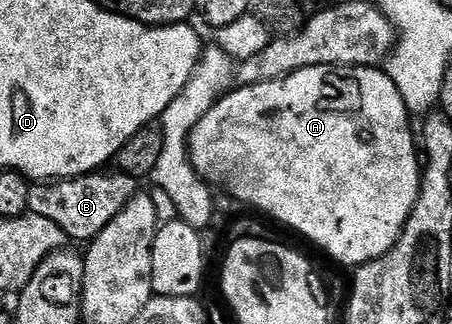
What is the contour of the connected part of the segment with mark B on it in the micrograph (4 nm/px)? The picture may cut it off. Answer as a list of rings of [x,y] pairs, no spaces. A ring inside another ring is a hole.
[[[91,173],[80,175],[76,179],[60,179],[57,181],[42,181],[31,186],[28,205],[29,214],[48,217],[48,221],[53,221],[64,229],[67,240],[83,239],[89,241],[112,221],[132,201],[134,195],[139,194],[139,180],[130,175],[113,173],[114,175],[102,175],[106,173]]]

